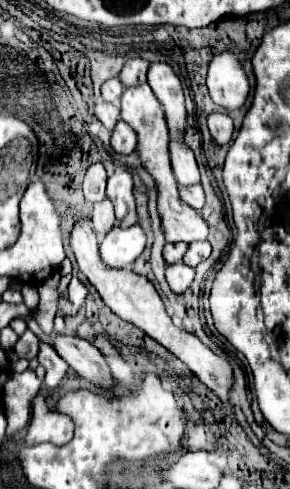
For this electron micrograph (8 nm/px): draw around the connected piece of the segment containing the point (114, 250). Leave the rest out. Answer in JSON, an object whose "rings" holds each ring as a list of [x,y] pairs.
{"rings":[[[137,223],[129,229],[111,229],[99,243],[99,255],[107,267],[125,269],[143,253],[145,245],[145,233]]]}

